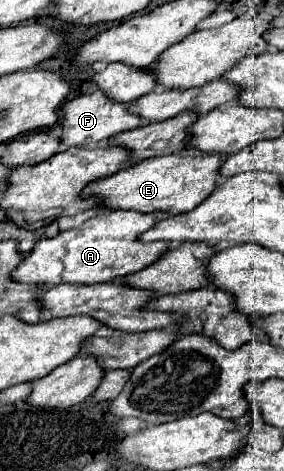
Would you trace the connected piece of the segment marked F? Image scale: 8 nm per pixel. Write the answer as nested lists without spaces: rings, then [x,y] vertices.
[[[103,92],[81,94],[61,106],[61,118],[59,118],[61,136],[59,136],[59,140],[67,146],[91,148],[99,142],[105,142],[113,134],[133,130],[141,124],[143,124],[143,120],[137,120],[137,116],[129,116],[129,104],[111,104],[111,100]]]

